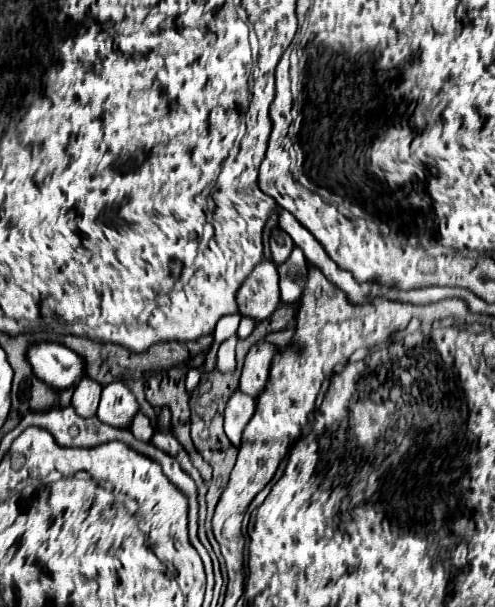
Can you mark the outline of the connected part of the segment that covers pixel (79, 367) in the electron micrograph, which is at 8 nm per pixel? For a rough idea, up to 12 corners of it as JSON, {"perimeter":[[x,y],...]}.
{"perimeter":[[51,341],[31,343],[33,373],[55,389],[85,373],[79,355]]}

